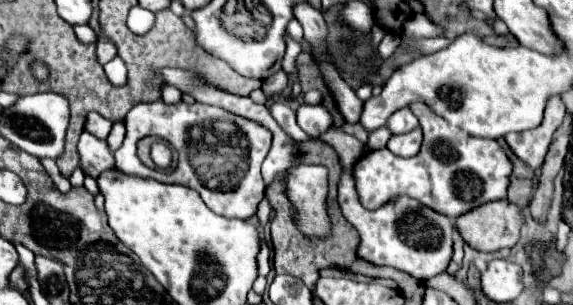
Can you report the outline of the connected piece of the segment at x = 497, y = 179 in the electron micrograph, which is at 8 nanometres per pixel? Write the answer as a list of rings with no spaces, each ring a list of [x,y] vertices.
[[[414,104],[414,114],[418,116],[422,132],[424,132],[422,148],[414,158],[398,158],[390,150],[370,150],[354,164],[352,174],[354,174],[356,190],[358,190],[358,196],[360,196],[360,202],[364,208],[376,210],[394,198],[412,196],[414,200],[420,200],[424,206],[428,206],[448,218],[458,218],[464,212],[480,206],[480,204],[506,198],[512,162],[508,160],[506,152],[500,148],[500,144],[496,140],[468,136],[464,130],[460,130],[460,128],[448,124],[444,118],[436,116],[426,104]]]

